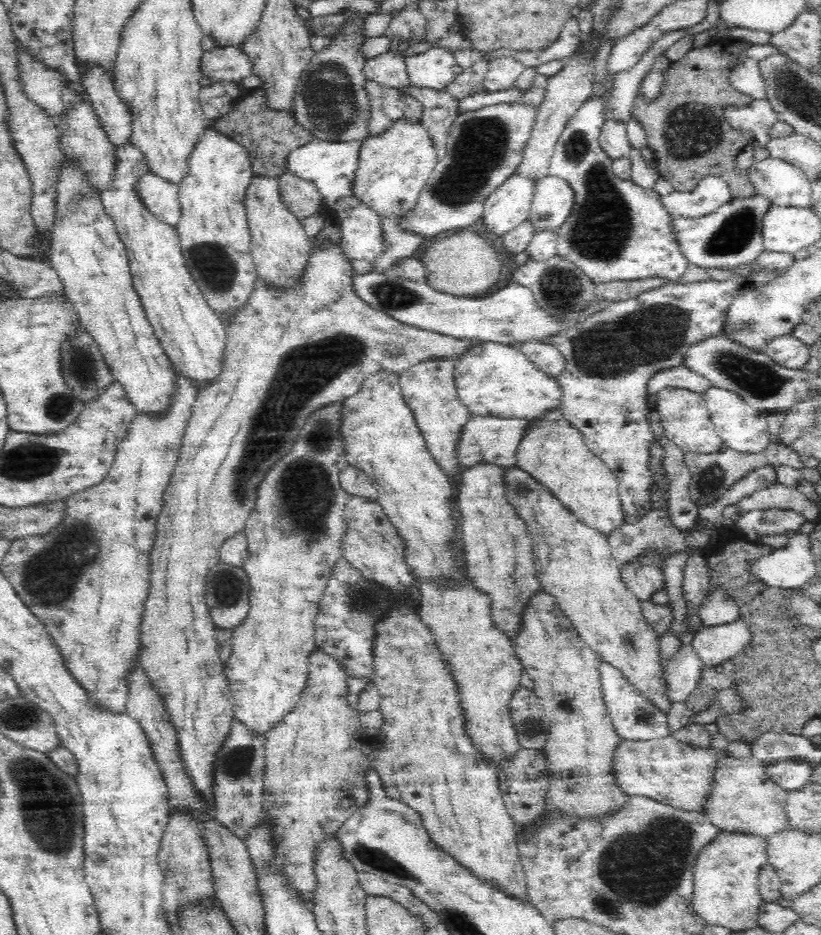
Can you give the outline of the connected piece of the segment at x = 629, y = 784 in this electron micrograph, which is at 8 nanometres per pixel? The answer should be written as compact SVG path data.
M672 735L646 741L623 740L616 752L616 775L620 786L629 795L645 796L661 804L678 808L685 812L703 813L716 785L715 775L718 765L718 754L710 748L698 748L676 740Z

